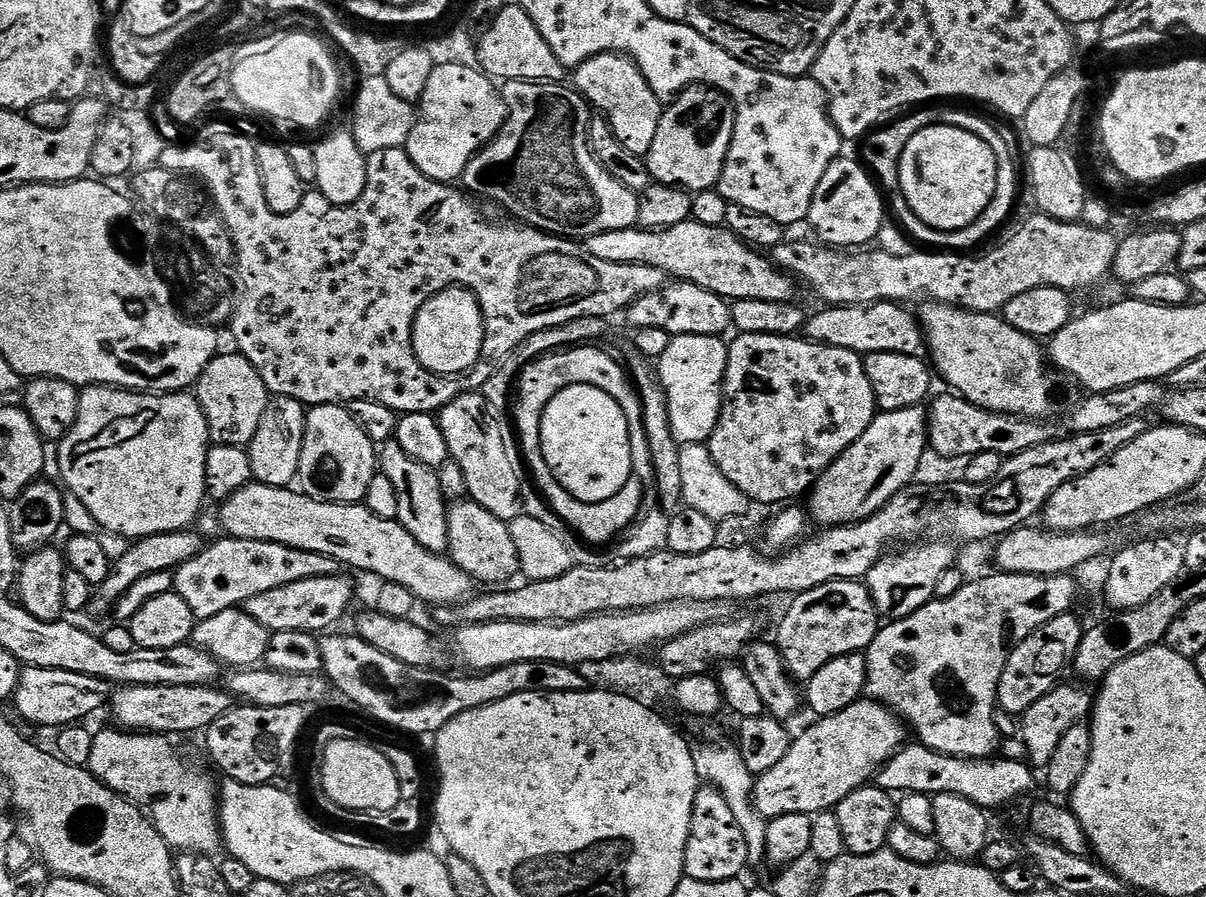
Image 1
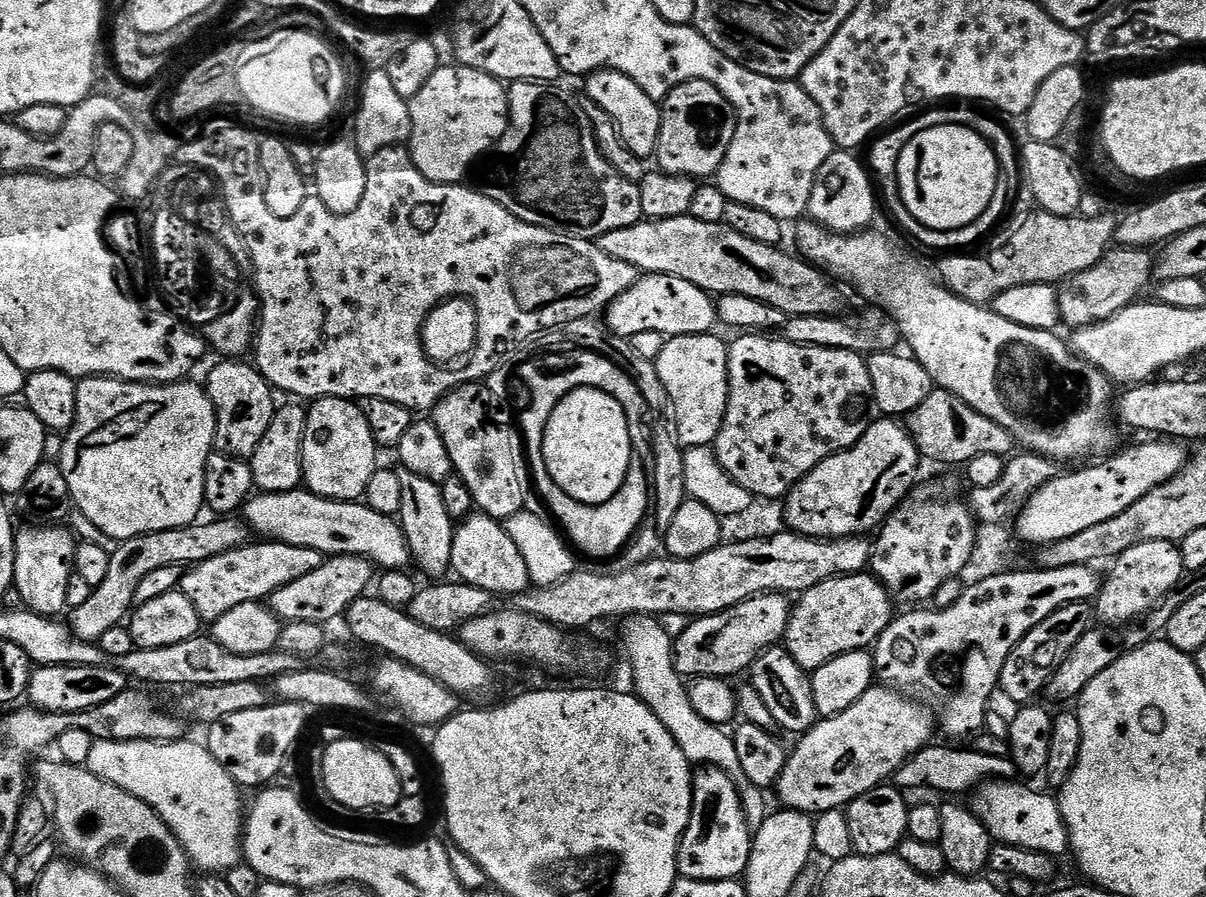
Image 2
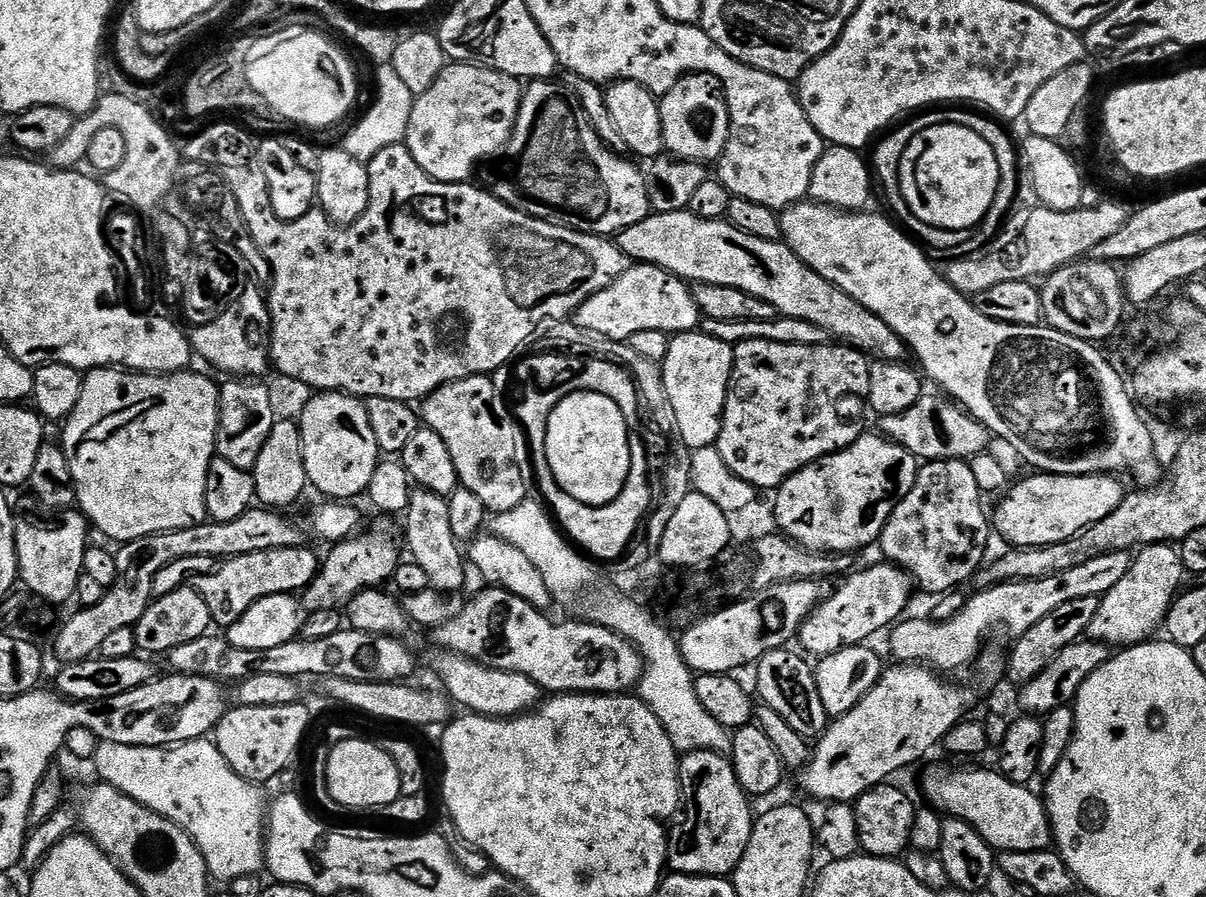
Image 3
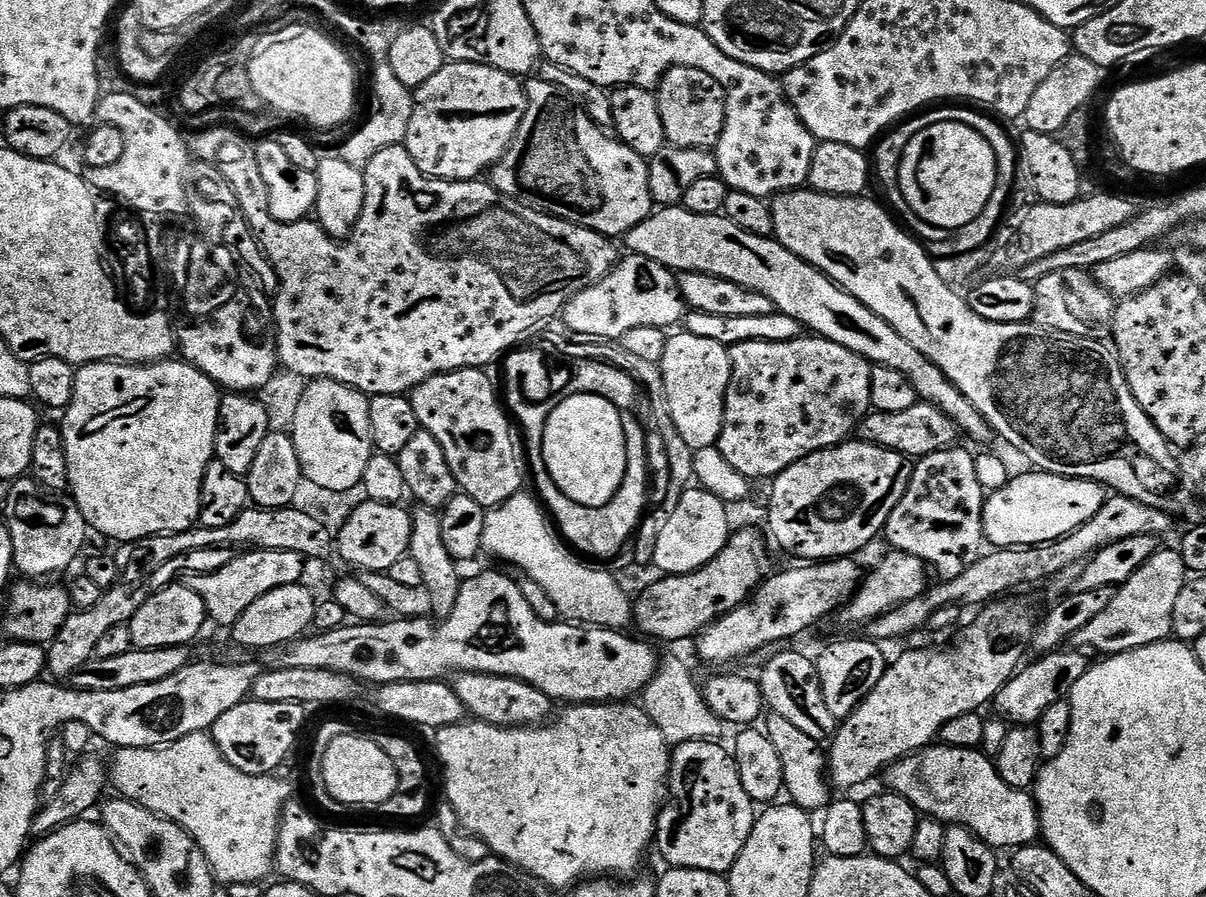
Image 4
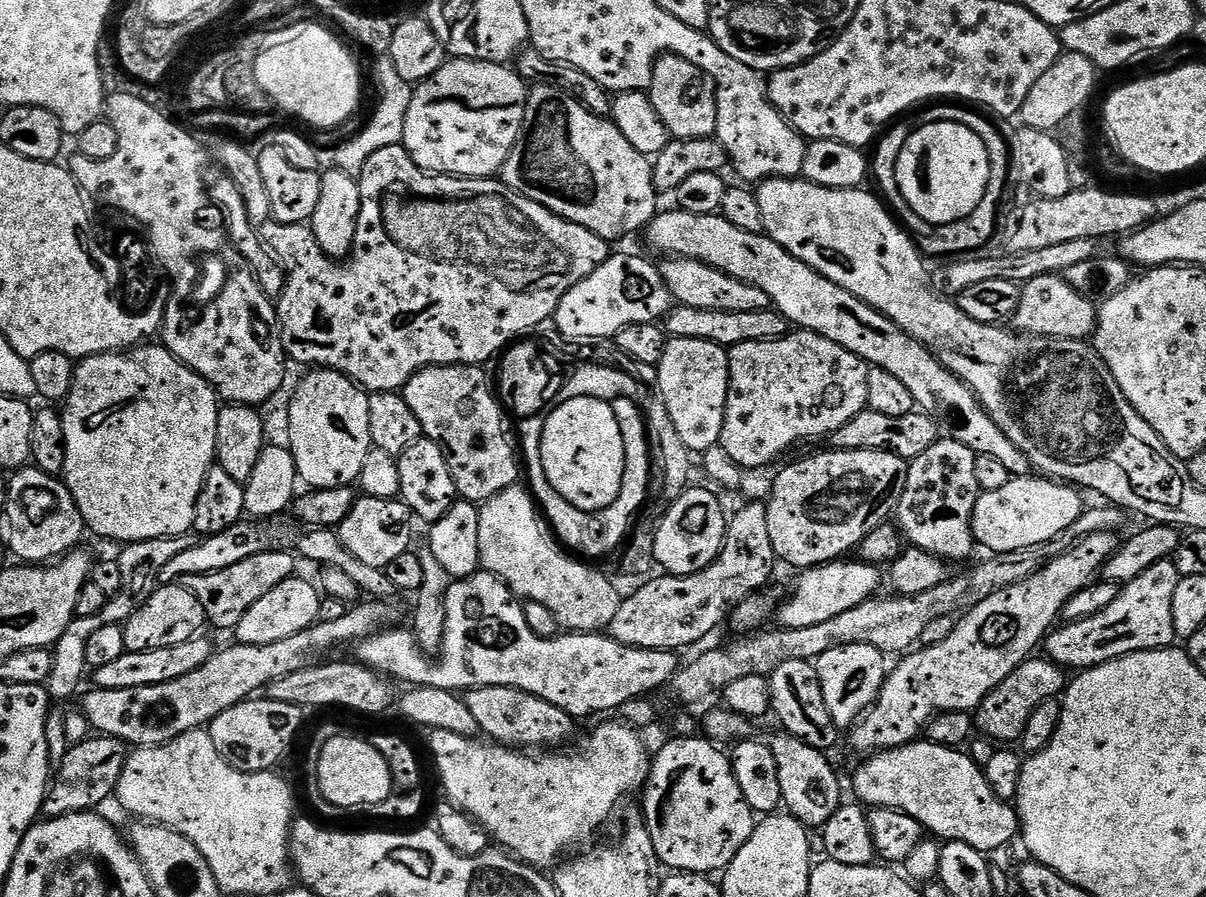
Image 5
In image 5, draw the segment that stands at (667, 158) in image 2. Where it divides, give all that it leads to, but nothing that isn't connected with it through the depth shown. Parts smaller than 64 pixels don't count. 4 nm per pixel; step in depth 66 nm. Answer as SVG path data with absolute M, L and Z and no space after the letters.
M661 56L654 66L654 78L647 93L669 137L689 140L717 135L722 124L722 104L718 99L718 89L710 74L694 66L694 62L686 62L686 58L681 56Z

